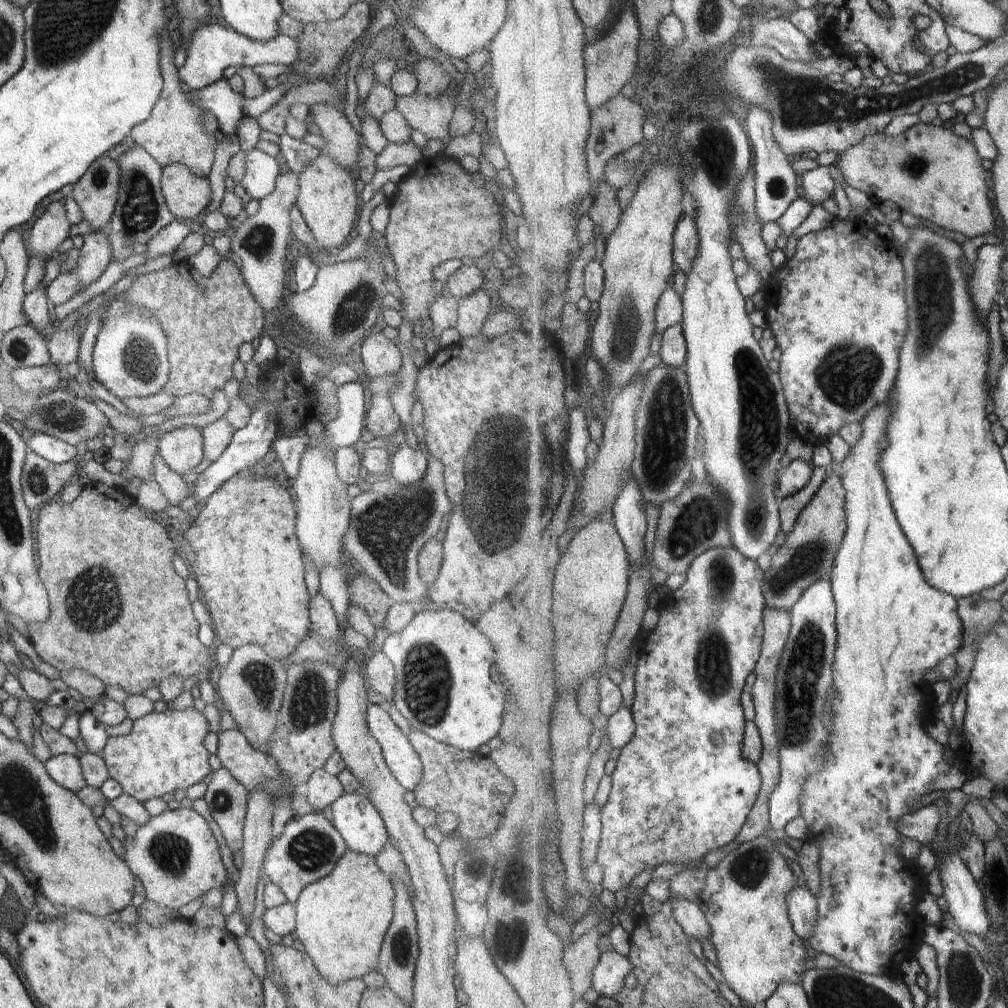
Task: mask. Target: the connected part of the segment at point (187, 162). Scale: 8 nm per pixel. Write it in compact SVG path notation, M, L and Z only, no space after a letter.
M168 32L160 40L160 68L163 78L162 92L148 117L148 120L132 128L130 139L138 143L150 156L153 156L160 166L182 163L196 176L208 179L213 167L216 137L202 128L202 118L205 110L200 110L188 94L180 87L181 80L178 68L174 66L174 51L178 44L176 35Z

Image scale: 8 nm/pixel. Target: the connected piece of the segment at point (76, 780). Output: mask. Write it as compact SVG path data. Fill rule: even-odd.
M72 755L51 756L44 766L48 776L55 780L56 784L74 794L87 787L79 758L74 758Z

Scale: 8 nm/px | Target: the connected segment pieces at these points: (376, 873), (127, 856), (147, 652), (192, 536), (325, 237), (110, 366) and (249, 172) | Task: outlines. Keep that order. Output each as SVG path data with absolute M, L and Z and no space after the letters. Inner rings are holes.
M348 848L328 876L309 884L300 892L294 903L295 938L300 939L304 952L310 956L316 970L326 978L326 982L338 986L348 980L362 979L364 974L377 970L383 938L394 914L394 896L390 879L378 868L376 859Z
M181 806L175 810L166 809L158 816L150 817L144 826L138 826L132 838L124 838L124 860L132 871L133 877L142 882L145 898L158 906L176 909L205 895L209 890L220 890L228 884L229 873L224 869L220 858L216 838L208 826L206 819L193 808Z
M91 481L85 485L82 492L71 502L64 503L62 500L48 502L39 510L38 522L36 522L36 560L40 562L38 566L38 576L46 587L49 594L50 616L42 624L26 624L28 638L25 638L33 647L36 654L50 666L60 672L70 672L70 670L84 670L92 674L94 678L102 680L105 686L120 686L129 695L142 695L150 688L158 688L164 678L170 675L181 677L182 680L190 676L199 678L199 683L207 679L208 674L213 669L215 663L210 659L210 650L198 639L198 620L192 613L186 581L176 573L172 560L174 553L180 552L175 540L174 533L164 529L160 523L156 522L156 517L144 510L136 499L126 493L122 488L108 486L101 481Z
M242 470L236 476L232 476L228 482L224 482L214 494L211 494L207 498L206 504L197 510L195 516L196 520L192 522L192 526L185 525L183 532L184 538L192 544L194 552L196 552L196 562L188 567L191 577L197 582L202 603L206 606L212 618L212 628L216 636L218 636L222 644L226 644L233 649L247 644L255 644L260 646L274 660L280 661L288 658L296 650L296 646L300 645L300 642L308 636L308 632L312 629L309 617L309 596L306 589L306 582L304 581L305 564L302 562L303 554L301 553L295 533L296 509L294 496L291 491L280 486L277 480L271 475L266 477L266 473L252 474L248 470Z
M322 153L312 160L298 175L299 191L296 196L296 206L302 213L312 236L316 242L329 252L334 246L340 248L346 245L346 240L352 232L352 224L358 218L358 200L355 180L348 170L336 164L328 154Z
M121 295L109 302L111 304L103 312L102 325L92 350L95 380L122 401L158 394L163 390L170 372L168 338L160 322L150 310L126 302Z
M256 147L246 152L246 174L240 182L246 199L260 200L268 196L276 186L282 165L278 158L270 156Z

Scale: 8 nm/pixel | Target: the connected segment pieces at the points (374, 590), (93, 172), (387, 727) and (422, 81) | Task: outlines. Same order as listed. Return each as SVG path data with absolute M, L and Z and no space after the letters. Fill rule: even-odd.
M360 572L356 579L347 581L349 604L362 608L375 628L382 627L393 604L390 597L364 572Z
M108 154L96 158L84 176L74 184L72 192L73 199L82 210L84 220L90 224L90 228L94 232L107 233L109 230L110 220L114 214L115 204L118 198L118 190L120 190L120 168L118 168L118 159L114 160Z
M370 702L366 712L366 724L372 738L380 745L392 776L404 790L412 792L422 780L422 762L412 748L409 737L402 733L385 710Z
M430 57L419 60L416 64L415 77L418 82L417 92L420 92L422 96L444 94L452 79L439 62Z

